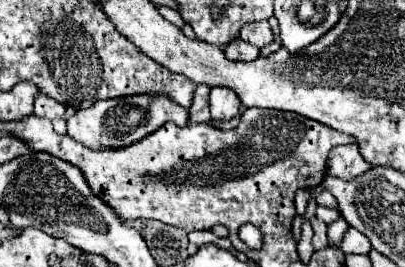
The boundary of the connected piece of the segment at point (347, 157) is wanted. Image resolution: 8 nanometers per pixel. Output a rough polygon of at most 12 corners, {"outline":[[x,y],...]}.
{"outline":[[356,143],[328,155],[332,177],[350,181],[368,169]]}

